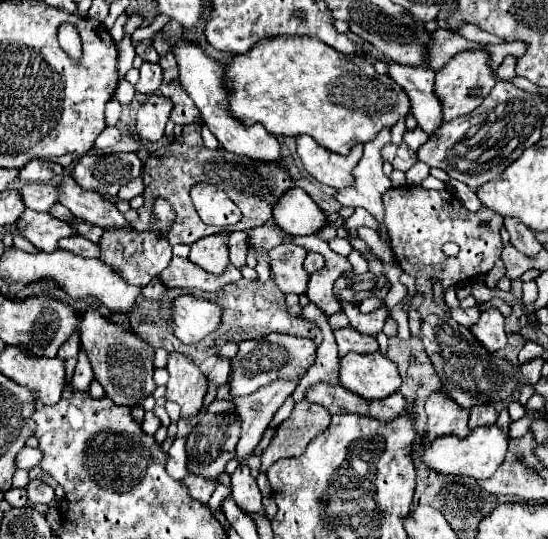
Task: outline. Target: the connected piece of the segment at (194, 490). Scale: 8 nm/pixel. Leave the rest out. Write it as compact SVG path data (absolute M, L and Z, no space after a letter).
M186 475L182 481L184 481L184 485L188 487L190 495L192 495L194 499L198 499L200 503L208 503L208 499L212 497L214 487L216 487L216 483L214 483L212 479L204 479L204 477L200 477L200 475Z

